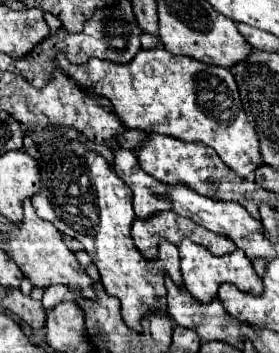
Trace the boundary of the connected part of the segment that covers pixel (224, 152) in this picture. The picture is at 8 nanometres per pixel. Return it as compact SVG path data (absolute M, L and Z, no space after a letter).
M164 47L142 49L128 65L102 59L90 59L88 65L72 65L64 55L58 55L58 65L78 87L106 97L128 129L214 147L218 157L244 179L252 177L256 167L262 165L258 135L246 119L234 75L224 67L178 57Z

